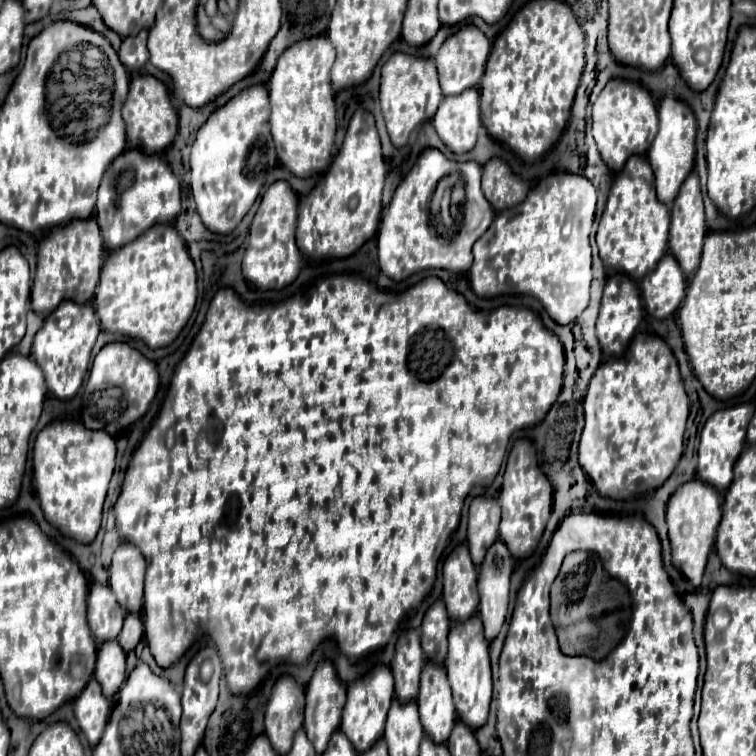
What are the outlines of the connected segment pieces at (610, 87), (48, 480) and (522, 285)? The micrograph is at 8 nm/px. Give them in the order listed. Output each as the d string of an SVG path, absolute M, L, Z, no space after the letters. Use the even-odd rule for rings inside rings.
M609 80L609 84L599 94L593 104L593 138L603 162L619 172L629 156L645 154L657 134L657 108L653 104L647 88L627 82L627 80Z
M55 420L47 424L35 438L33 446L33 470L35 470L35 490L41 502L41 510L51 526L55 526L63 536L73 538L81 544L91 544L101 526L101 510L107 494L109 480L115 468L115 440L105 436L105 432L89 432L81 428L81 422L61 422Z
M551 174L541 180L519 206L519 214L511 220L497 218L489 232L473 246L473 266L469 270L469 282L479 298L495 298L501 294L525 294L537 298L547 310L549 318L561 326L577 322L589 304L591 286L591 244L589 234L595 218L597 190L579 174Z

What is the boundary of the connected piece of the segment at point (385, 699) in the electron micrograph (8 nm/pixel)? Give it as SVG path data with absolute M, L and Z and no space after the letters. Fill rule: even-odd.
M375 666L367 676L359 678L353 682L347 690L347 704L343 708L343 718L341 718L341 732L349 738L357 754L367 752L381 736L385 730L385 718L389 712L393 700L393 674L389 666Z

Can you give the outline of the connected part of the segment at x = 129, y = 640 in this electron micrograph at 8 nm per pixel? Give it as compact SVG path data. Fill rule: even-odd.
M127 614L125 624L123 624L123 630L121 630L121 636L117 638L117 642L121 644L121 648L125 652L131 652L141 642L141 638L143 638L141 616L139 614Z

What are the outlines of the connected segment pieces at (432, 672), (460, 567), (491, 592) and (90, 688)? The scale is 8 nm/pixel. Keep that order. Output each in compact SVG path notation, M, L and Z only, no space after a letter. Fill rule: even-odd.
M425 664L423 674L421 674L421 690L419 690L419 698L417 698L417 706L419 706L419 716L421 716L421 724L425 734L435 742L435 744L445 744L453 726L455 726L455 706L453 706L453 698L449 692L449 680L445 676L445 668L437 668L437 664Z
M467 544L457 546L443 564L443 602L453 622L465 622L477 612L477 568L471 562Z
M497 540L479 568L479 616L485 626L485 638L491 642L499 636L509 606L509 580L515 568L509 550Z
M91 680L75 700L75 718L91 746L97 746L111 714L111 702L101 694L97 680Z

